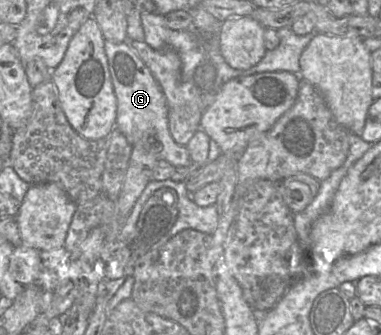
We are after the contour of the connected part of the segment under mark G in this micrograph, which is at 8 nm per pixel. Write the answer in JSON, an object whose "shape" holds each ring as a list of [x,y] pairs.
{"shape":[[[106,40],[104,50],[117,99],[116,128],[131,146],[142,147],[157,159],[164,159],[175,167],[191,163],[186,146],[178,144],[169,131],[166,97],[150,69],[127,43]]]}

